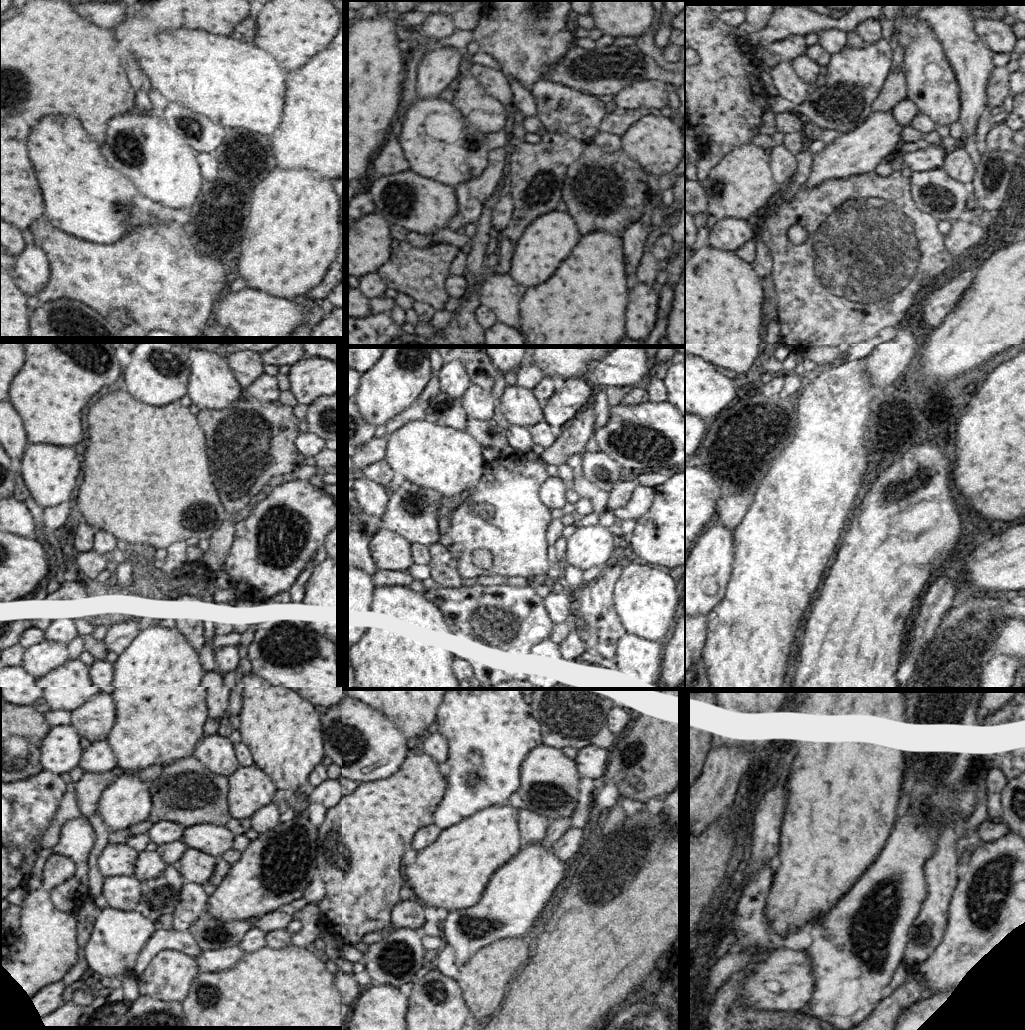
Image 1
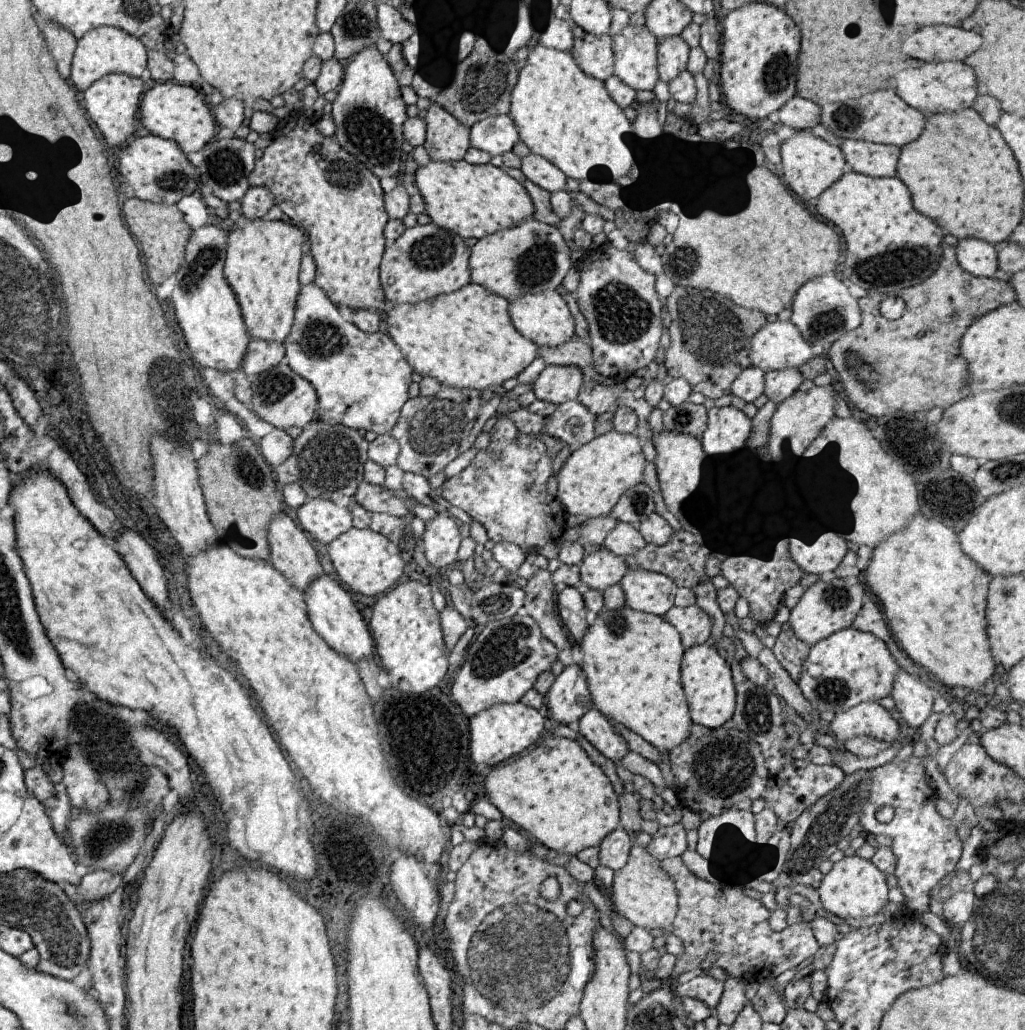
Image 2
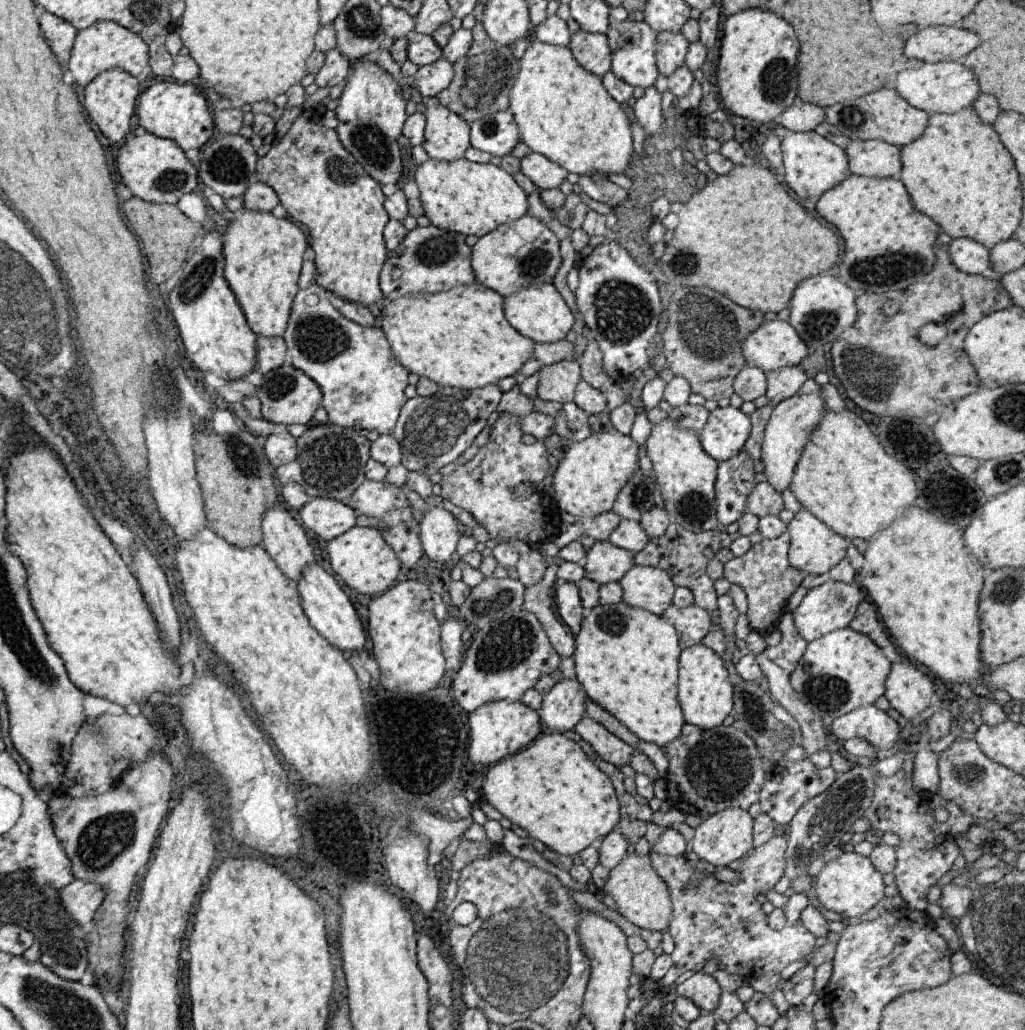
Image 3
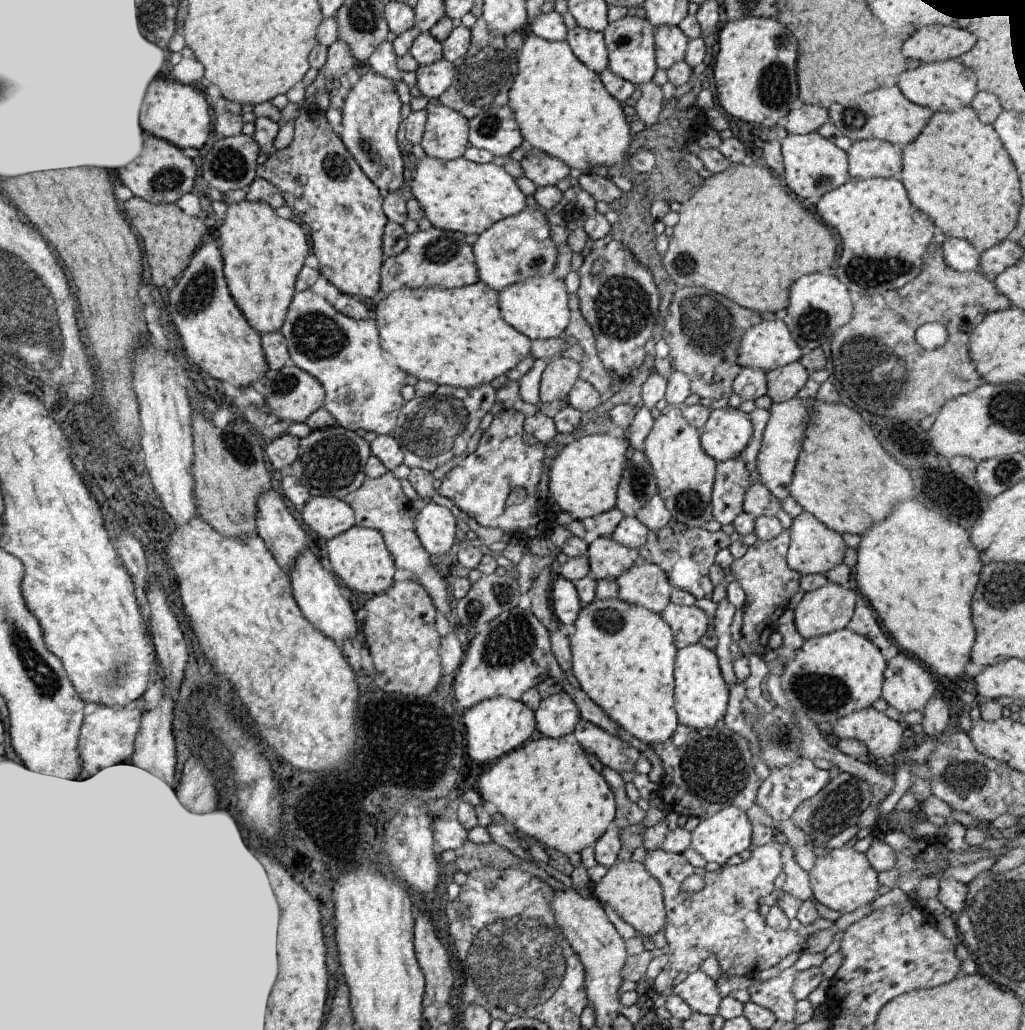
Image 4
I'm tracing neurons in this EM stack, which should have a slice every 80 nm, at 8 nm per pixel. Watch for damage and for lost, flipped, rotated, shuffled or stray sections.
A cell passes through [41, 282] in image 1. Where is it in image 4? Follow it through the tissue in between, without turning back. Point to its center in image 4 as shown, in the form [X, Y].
[961, 256]

